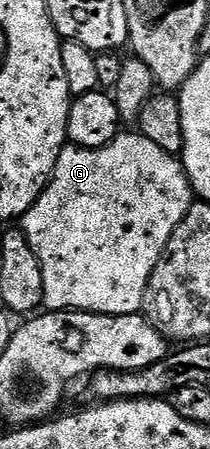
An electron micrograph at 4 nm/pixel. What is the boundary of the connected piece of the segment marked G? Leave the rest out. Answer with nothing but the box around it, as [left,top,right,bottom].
[21,133,193,315]

